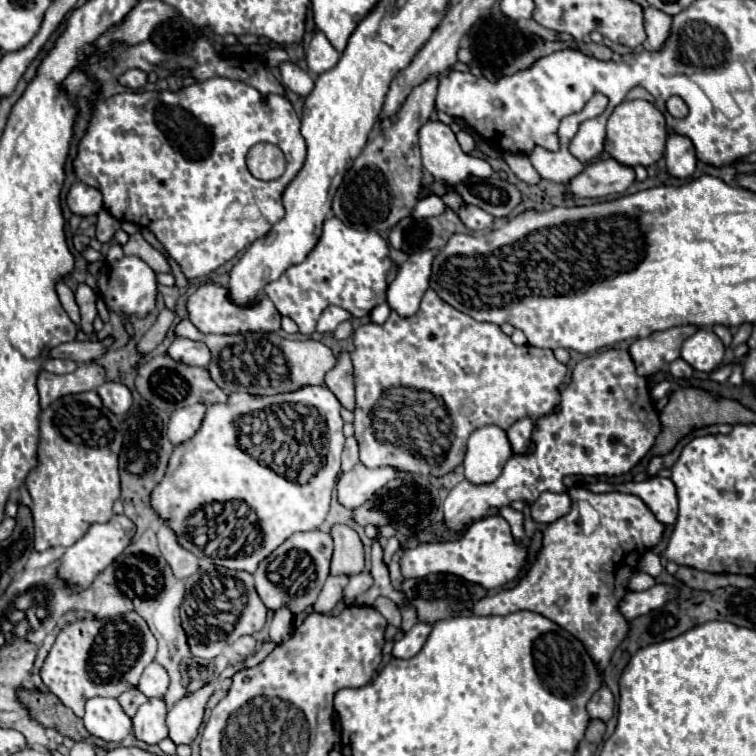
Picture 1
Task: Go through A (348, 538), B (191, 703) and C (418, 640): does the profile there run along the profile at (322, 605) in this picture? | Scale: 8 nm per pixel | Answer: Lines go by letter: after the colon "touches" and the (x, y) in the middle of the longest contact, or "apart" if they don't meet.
A: touches (339, 574)
B: apart
C: apart

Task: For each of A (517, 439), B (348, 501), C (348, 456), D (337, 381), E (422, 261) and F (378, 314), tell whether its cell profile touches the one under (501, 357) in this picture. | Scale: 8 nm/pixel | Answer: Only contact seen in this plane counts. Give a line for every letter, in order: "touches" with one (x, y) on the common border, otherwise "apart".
A: touches (520, 419)
B: touches (379, 466)
C: touches (357, 445)
D: touches (353, 381)
E: touches (417, 308)
F: touches (383, 322)

